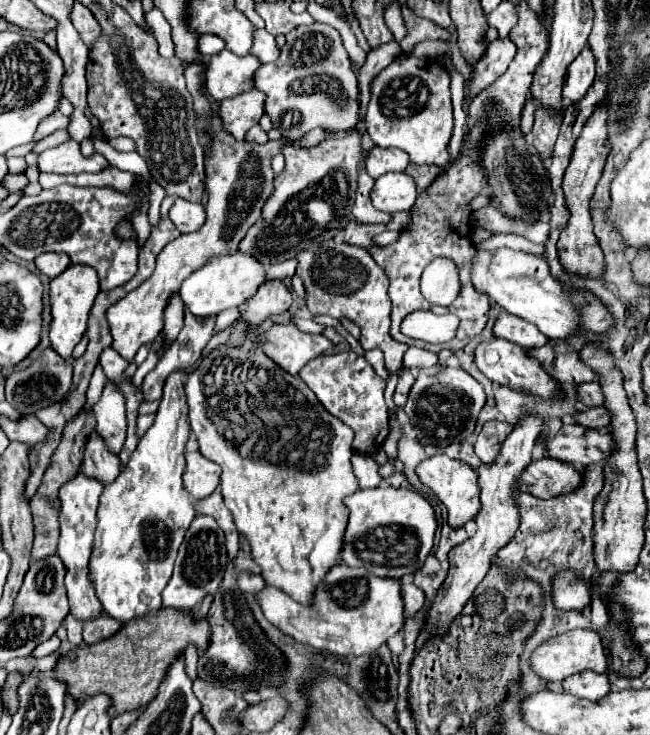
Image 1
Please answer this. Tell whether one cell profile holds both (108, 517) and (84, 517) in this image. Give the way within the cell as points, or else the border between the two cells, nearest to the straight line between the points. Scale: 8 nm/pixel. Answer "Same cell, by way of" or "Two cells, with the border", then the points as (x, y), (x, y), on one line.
Two cells, with the border (104, 485), (103, 493), (100, 497), (100, 507), (98, 507), (97, 512), (98, 524), (94, 533), (89, 560), (90, 583), (94, 586), (97, 597)

